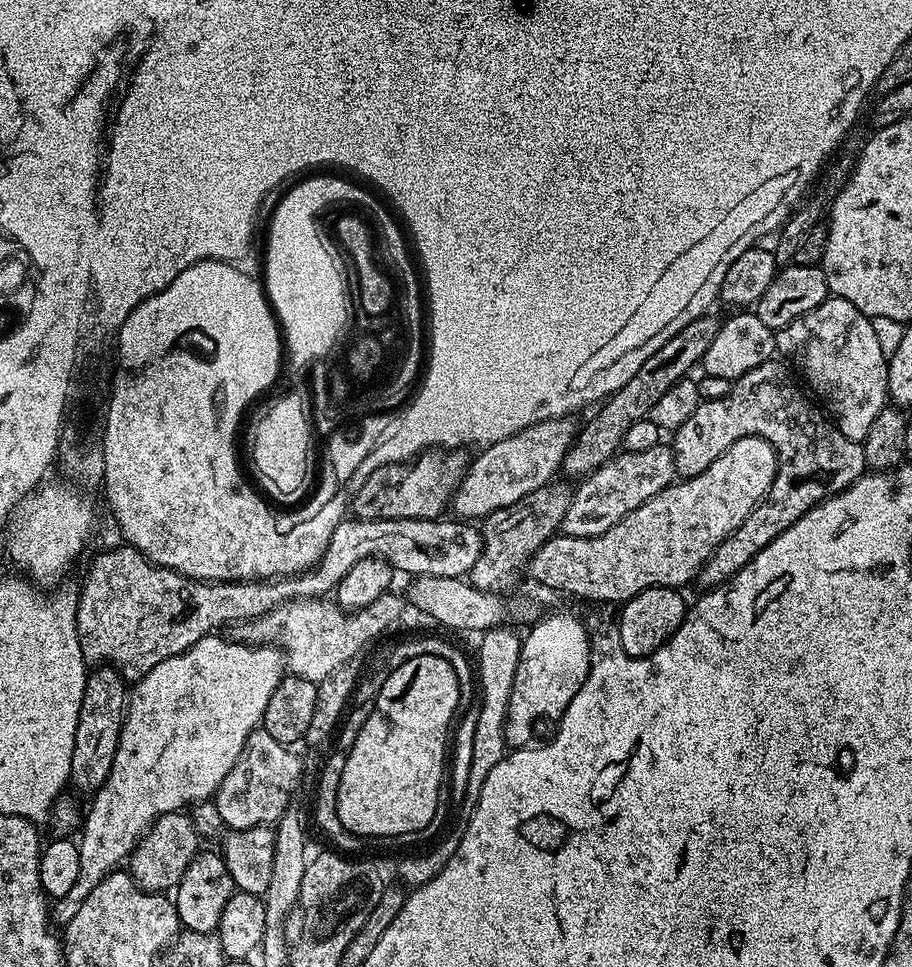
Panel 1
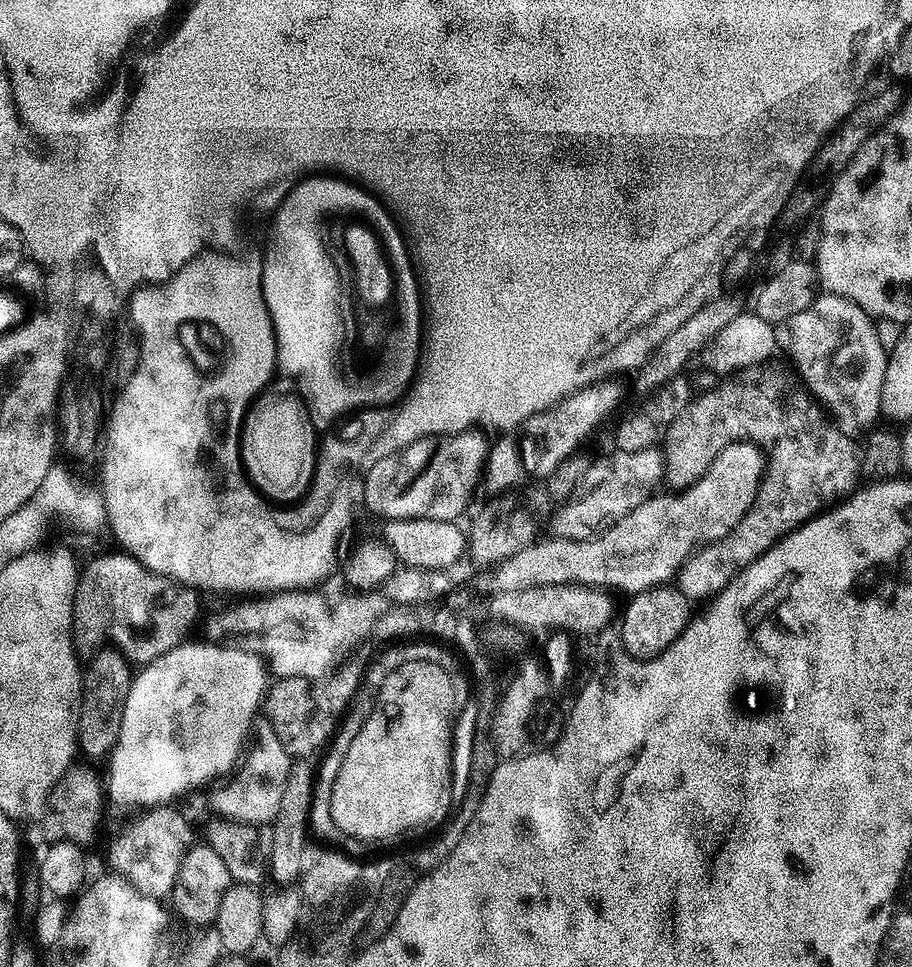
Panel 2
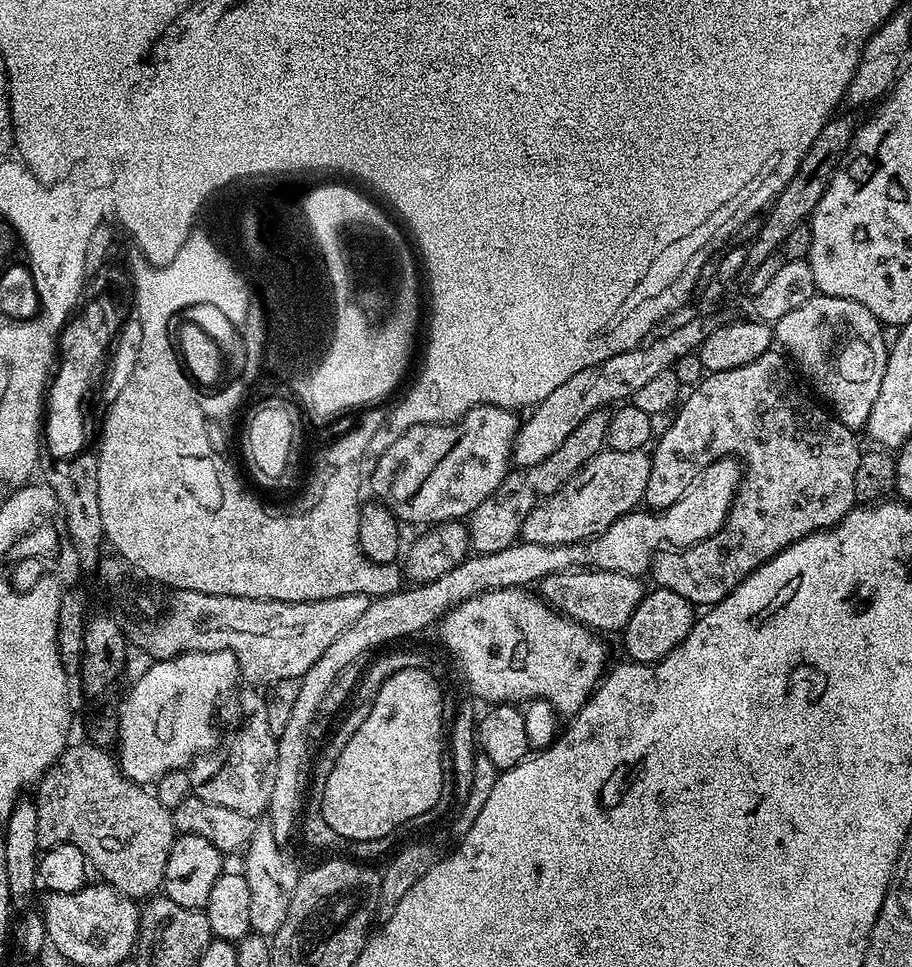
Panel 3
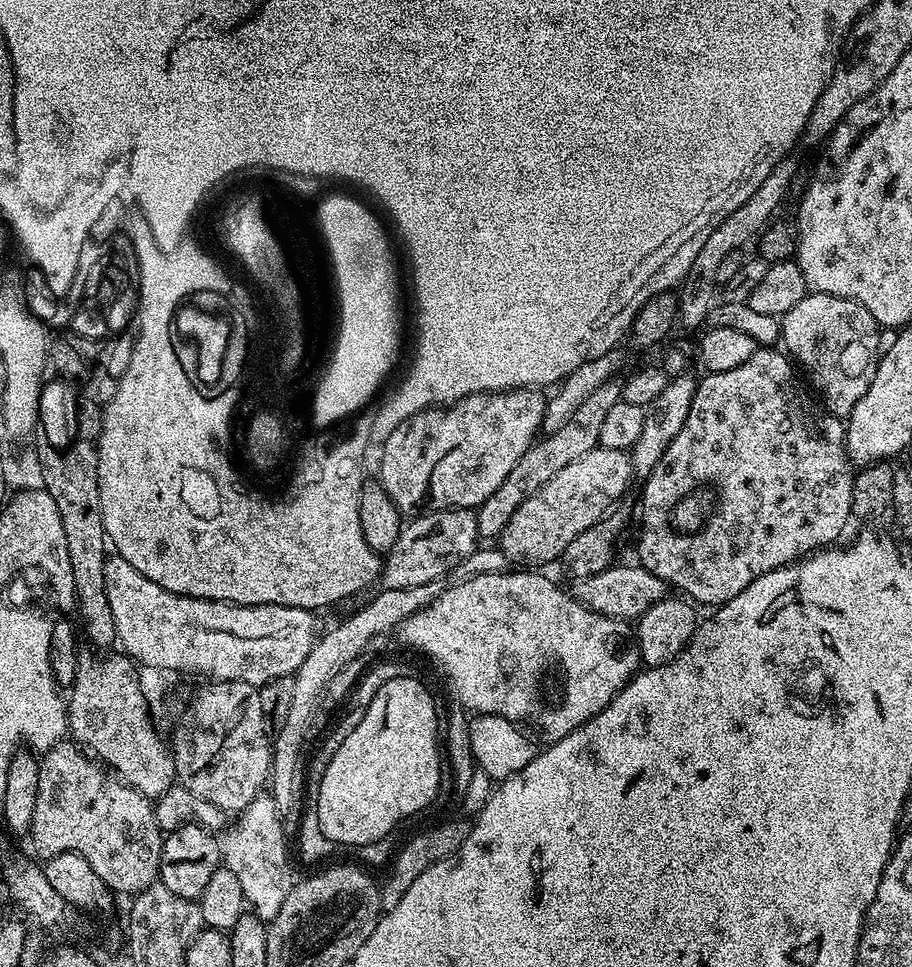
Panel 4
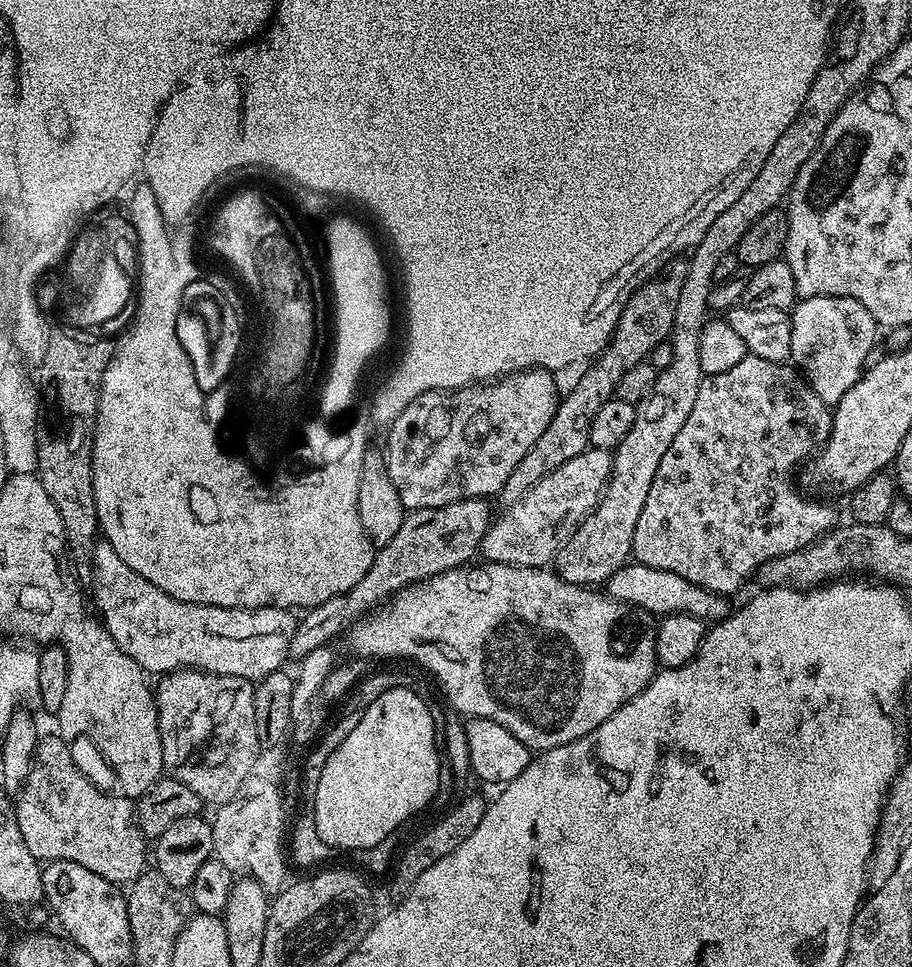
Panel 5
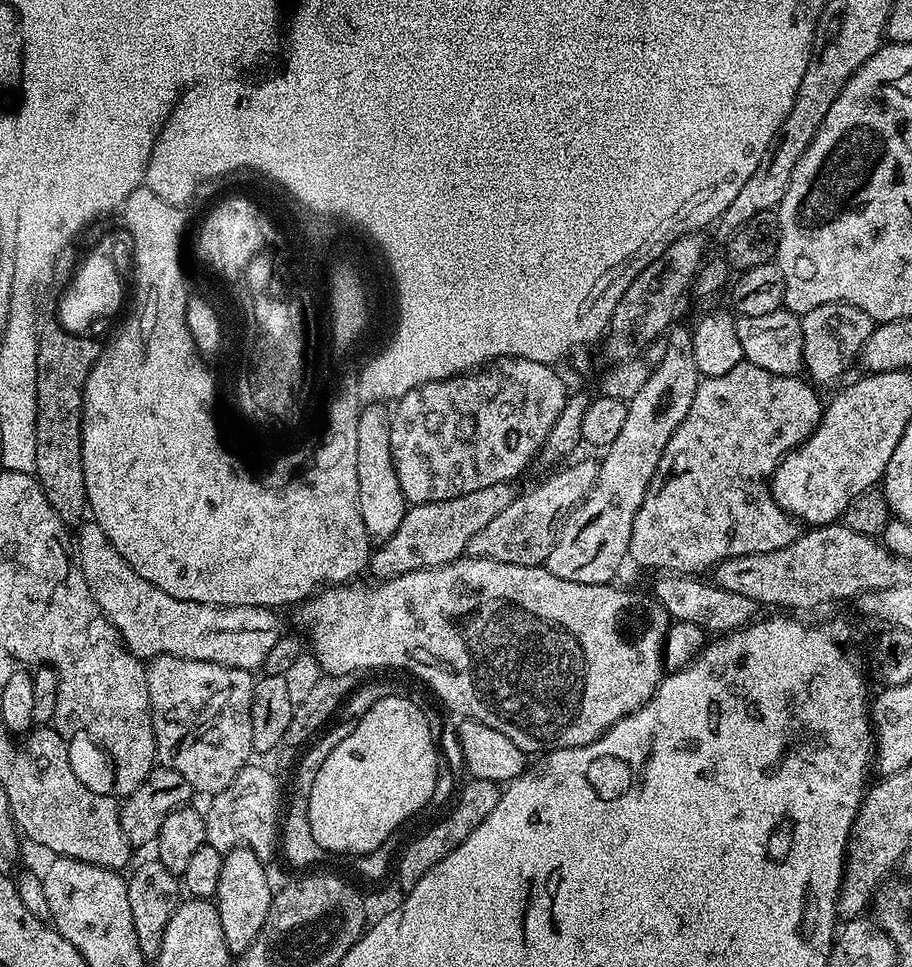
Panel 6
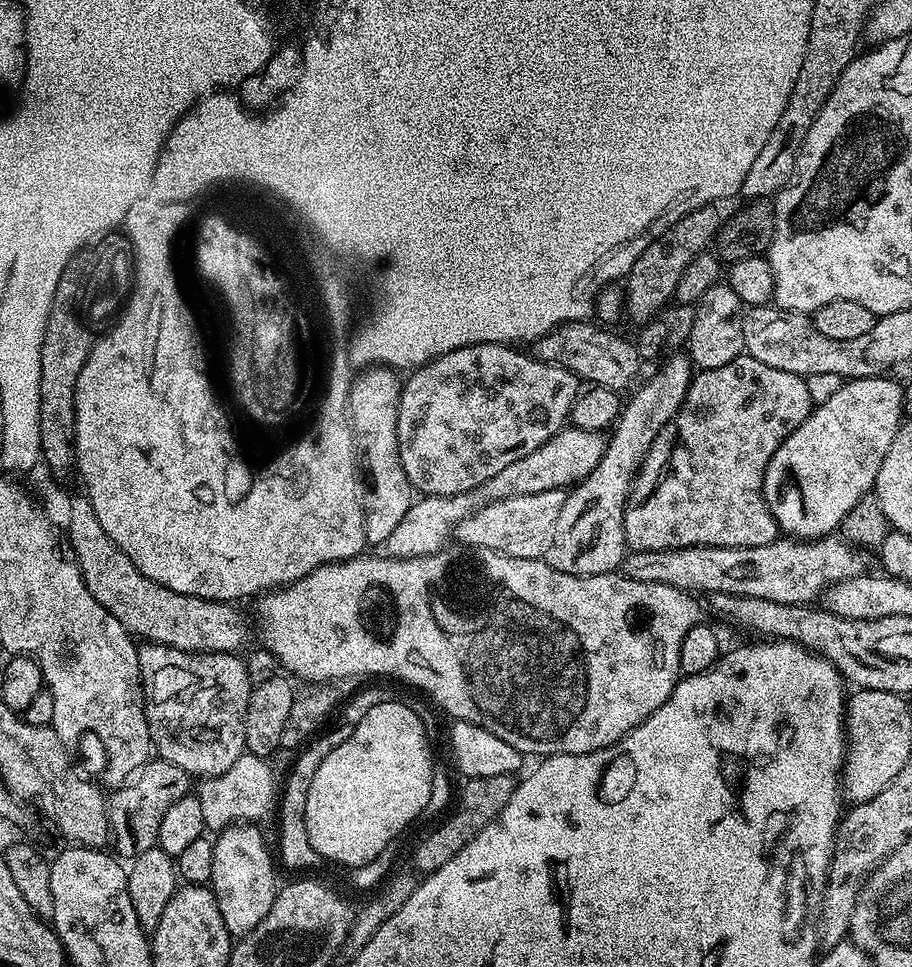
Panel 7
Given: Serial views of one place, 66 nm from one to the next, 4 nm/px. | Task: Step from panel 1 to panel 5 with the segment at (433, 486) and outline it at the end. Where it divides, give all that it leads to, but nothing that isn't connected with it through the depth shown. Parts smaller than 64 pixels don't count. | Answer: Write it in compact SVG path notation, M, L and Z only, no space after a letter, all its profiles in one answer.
M525 368L523 372L510 372L507 376L501 376L491 382L477 382L468 385L467 388L457 388L451 394L427 392L414 398L414 402L410 402L410 406L406 406L406 410L402 410L402 414L398 414L394 418L394 422L387 425L388 445L382 448L384 465L390 474L390 482L394 482L394 490L398 490L398 498L404 509L436 508L454 503L455 500L492 498L500 493L506 478L510 478L510 473L514 471L514 466L518 466L518 462L522 462L522 458L526 458L530 446L534 446L534 442L538 442L538 438L542 438L546 426L550 426L550 418L554 418L558 403L556 379L557 377L546 368Z

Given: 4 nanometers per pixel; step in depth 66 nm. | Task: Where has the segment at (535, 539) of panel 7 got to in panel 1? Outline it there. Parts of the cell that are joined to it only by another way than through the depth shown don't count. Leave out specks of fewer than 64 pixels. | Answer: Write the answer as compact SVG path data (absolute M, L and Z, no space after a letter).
M658 443L650 450L621 451L600 468L583 477L577 483L580 485L575 485L570 510L566 510L566 518L562 518L560 532L574 538L606 534L610 526L622 522L622 518L638 510L638 506L657 496L663 488L670 487L676 479L674 454L667 443Z

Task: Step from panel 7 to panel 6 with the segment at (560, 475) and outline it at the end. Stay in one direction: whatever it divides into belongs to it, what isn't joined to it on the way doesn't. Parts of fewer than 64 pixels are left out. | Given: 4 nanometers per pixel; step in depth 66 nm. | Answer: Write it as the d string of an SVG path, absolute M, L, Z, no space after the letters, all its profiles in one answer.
M504 481L486 486L485 489L472 490L458 498L432 500L409 507L398 530L394 530L390 538L379 541L377 548L380 549L371 553L370 572L376 575L373 577L377 581L389 580L414 570L437 568L465 555L470 538L474 538L478 530L482 530L519 496L520 488L517 486L515 481Z

